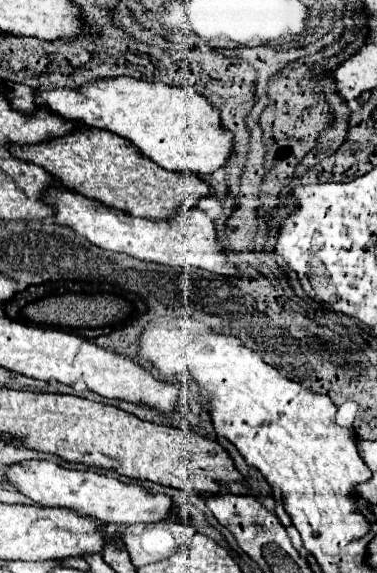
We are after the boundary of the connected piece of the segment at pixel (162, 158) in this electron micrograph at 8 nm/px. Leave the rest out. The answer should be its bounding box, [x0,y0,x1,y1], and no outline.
[36,77,232,173]

